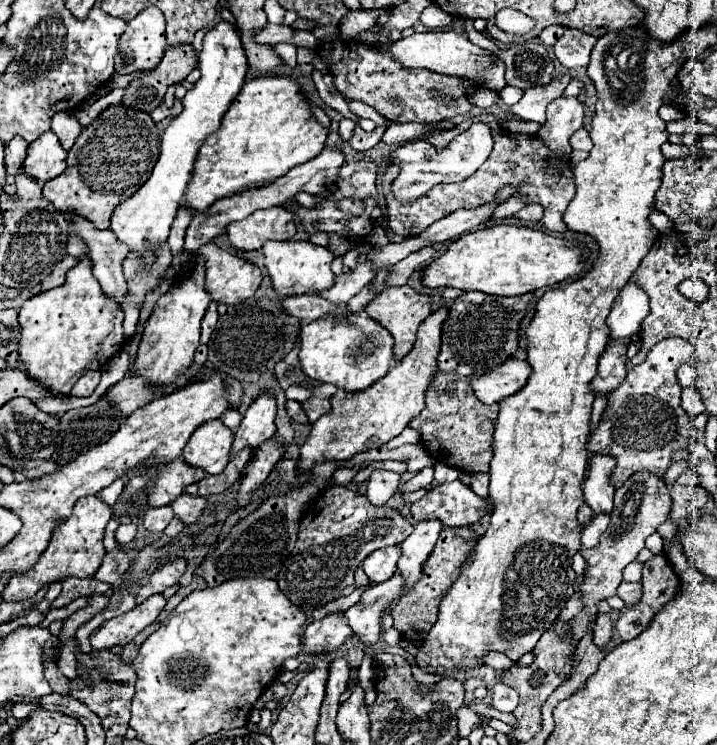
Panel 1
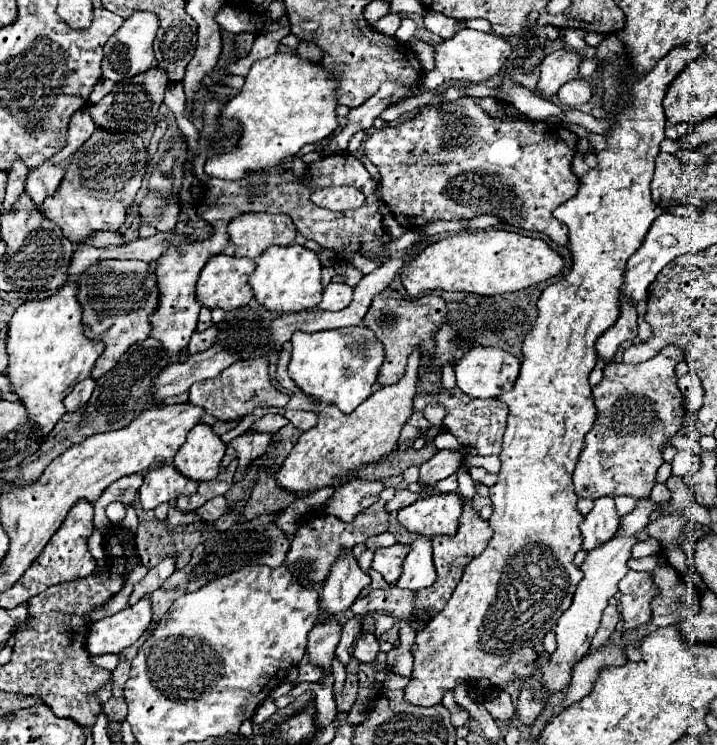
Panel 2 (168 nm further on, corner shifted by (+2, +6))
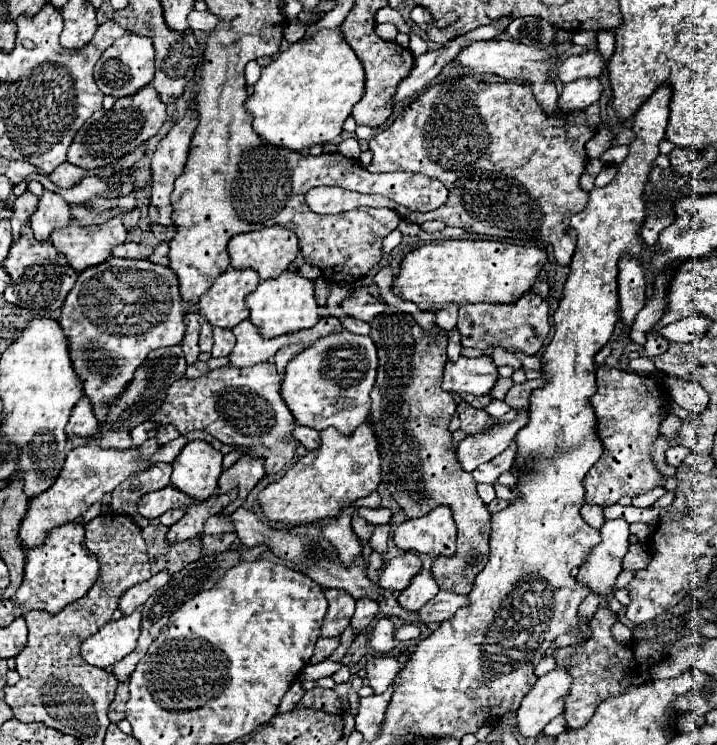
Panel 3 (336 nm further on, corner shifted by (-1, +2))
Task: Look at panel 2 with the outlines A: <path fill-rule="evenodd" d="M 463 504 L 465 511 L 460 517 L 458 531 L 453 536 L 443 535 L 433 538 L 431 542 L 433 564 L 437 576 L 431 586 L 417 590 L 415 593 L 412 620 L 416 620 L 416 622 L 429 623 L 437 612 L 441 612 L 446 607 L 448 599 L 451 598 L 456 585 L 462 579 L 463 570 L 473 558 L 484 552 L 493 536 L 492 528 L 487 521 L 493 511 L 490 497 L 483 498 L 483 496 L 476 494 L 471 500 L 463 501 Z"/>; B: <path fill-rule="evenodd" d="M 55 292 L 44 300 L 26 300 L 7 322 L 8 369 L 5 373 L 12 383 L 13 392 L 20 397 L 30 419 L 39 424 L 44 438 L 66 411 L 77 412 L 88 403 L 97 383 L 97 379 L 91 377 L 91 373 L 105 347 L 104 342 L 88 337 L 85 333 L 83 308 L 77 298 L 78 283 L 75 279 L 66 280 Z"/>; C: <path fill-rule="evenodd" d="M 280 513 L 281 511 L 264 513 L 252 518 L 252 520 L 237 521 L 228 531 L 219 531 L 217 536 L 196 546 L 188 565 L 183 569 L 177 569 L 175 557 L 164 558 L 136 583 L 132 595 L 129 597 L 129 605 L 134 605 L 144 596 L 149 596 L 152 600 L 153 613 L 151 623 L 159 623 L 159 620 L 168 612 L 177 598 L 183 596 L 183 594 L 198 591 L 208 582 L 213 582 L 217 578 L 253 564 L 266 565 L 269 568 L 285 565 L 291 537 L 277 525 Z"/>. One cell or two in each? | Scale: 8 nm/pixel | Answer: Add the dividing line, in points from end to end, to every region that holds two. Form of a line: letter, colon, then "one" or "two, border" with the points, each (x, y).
A: two, border (470, 500), (471, 507), (486, 521)
B: two, border (90, 377), (82, 379), (67, 394), (62, 401), (66, 410)
C: two, border (177, 569), (162, 584), (148, 595)

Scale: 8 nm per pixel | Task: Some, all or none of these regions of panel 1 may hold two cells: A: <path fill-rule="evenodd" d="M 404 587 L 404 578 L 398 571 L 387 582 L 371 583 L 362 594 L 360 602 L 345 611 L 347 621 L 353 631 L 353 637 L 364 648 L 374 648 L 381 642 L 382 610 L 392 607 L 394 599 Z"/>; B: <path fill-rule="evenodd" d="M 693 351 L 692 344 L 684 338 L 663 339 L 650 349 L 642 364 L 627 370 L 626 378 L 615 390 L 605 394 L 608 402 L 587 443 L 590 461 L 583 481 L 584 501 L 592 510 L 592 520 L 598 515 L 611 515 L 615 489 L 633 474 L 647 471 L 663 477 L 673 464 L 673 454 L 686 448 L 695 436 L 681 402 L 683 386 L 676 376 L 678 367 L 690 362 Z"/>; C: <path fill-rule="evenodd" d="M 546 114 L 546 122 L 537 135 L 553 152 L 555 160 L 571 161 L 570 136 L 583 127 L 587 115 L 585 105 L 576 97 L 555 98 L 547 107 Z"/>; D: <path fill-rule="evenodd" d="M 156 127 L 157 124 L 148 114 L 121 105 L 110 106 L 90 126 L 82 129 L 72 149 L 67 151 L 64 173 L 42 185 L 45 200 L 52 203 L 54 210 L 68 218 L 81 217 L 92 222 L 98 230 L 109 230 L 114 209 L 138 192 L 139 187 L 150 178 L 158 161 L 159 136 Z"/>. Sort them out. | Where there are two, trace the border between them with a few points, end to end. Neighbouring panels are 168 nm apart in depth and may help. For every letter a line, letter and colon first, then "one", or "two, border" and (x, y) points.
A: one
B: two, border (590, 460), (598, 453), (610, 455), (615, 460), (610, 475), (610, 483), (615, 488)
C: one
D: one

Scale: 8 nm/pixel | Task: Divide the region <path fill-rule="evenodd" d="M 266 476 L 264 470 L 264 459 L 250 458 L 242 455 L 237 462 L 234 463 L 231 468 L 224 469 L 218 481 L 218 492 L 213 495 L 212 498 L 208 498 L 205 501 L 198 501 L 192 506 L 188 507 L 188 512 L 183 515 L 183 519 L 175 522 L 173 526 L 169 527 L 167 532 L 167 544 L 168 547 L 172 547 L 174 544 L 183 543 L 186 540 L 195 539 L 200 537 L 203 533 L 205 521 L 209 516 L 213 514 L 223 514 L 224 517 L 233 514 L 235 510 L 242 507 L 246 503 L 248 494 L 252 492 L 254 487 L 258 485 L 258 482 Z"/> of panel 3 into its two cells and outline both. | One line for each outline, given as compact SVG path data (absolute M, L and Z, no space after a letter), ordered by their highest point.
M242 455L231 468L224 469L218 481L218 495L227 495L228 491L236 490L235 501L231 501L222 510L224 517L233 514L235 510L246 503L248 494L258 482L266 476L264 459L250 458Z
M236 490L228 491L227 495L213 495L205 501L198 501L188 507L188 512L183 519L175 522L167 532L168 547L183 543L186 540L200 537L203 533L205 521L213 514L221 514L224 507L231 501L235 501Z

